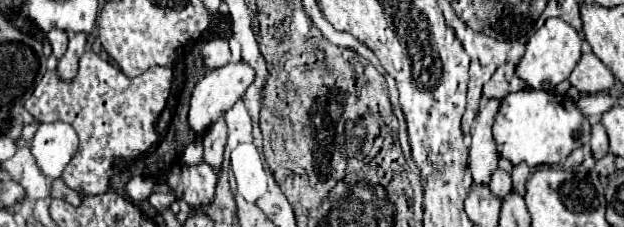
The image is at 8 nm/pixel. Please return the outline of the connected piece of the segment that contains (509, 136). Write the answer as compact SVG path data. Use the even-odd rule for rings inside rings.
M531 88L505 96L493 124L493 138L499 154L513 164L527 162L529 166L563 162L575 148L589 142L589 132L589 120L567 94Z

